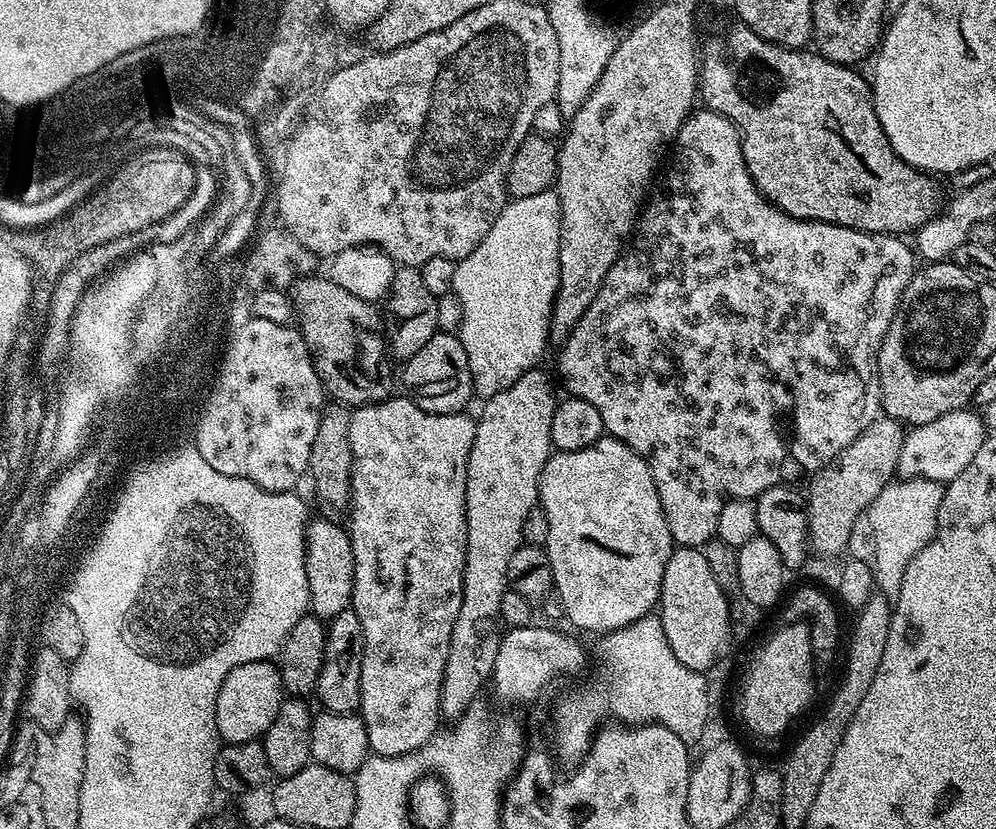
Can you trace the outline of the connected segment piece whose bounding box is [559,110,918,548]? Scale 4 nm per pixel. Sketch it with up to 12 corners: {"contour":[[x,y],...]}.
{"contour":[[693,111],[561,385],[673,545],[881,415],[917,271]]}

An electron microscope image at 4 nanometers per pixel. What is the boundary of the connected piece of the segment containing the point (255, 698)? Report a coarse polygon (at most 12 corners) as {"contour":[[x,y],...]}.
{"contour":[[272,660],[226,674],[214,710],[221,741],[260,740],[286,693]]}

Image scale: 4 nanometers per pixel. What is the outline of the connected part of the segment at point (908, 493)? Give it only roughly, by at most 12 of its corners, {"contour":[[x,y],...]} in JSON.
{"contour":[[896,478],[866,515],[876,587],[895,598],[932,541],[945,485]]}

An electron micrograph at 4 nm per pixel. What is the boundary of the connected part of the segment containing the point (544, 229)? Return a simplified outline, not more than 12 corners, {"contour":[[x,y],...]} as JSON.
{"contour":[[555,191],[512,198],[456,264],[487,398],[537,367],[560,281]]}

